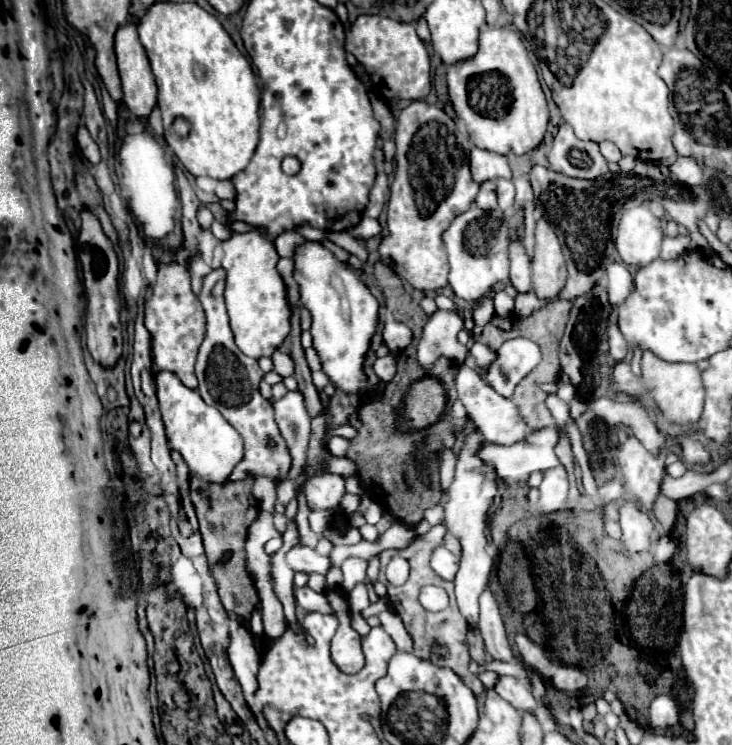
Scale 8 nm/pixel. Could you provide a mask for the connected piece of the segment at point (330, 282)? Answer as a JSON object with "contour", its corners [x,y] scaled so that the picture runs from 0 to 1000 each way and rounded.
{"contour":[[[433,323],[406,332],[400,350],[403,374],[411,385],[411,409],[419,412],[428,426],[428,466],[439,482],[441,498],[471,530],[490,530],[501,514],[496,487],[518,436],[518,407],[490,369],[469,358],[455,340]]]}

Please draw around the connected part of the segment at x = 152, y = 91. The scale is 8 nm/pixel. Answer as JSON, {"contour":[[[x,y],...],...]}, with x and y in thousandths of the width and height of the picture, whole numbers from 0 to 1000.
{"contour":[[[173,31],[160,42],[157,71],[171,141],[184,157],[204,157],[214,141],[214,114],[182,31]]]}

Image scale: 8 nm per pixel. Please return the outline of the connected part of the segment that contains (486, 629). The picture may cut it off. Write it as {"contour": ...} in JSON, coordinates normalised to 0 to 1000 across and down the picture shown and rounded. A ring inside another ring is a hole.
{"contour":[[[668,791],[660,793],[654,809],[657,809],[654,850],[657,850],[660,860],[663,860],[663,874],[679,887],[698,887],[701,874],[698,874],[695,860],[693,860],[687,831],[682,826],[682,815],[676,809],[673,796]]]}

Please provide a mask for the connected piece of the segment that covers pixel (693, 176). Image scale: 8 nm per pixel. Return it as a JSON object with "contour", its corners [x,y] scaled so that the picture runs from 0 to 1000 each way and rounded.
{"contour":[[[925,211],[925,216],[914,224],[914,230],[919,232],[919,238],[925,243],[939,246],[939,248],[952,248],[952,246],[958,246],[958,238],[960,238],[958,224],[944,211]]]}

